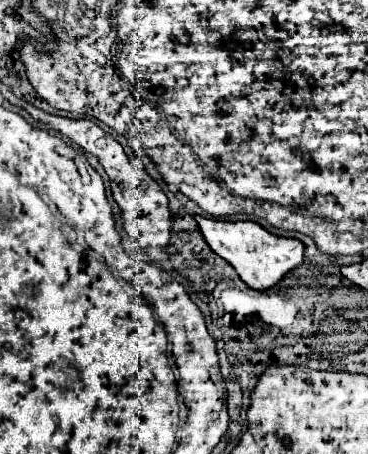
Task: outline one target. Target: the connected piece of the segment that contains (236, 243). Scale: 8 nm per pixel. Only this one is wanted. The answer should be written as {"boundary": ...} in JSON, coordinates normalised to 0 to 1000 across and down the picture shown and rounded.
{"boundary":[[[530,478],[541,491],[541,504],[568,535],[568,544],[622,575],[649,610],[698,641],[736,637],[753,628],[791,593],[813,588],[829,570],[829,540],[813,526],[780,526],[780,522],[753,522],[715,504],[709,496],[688,487],[601,487],[601,482],[563,482],[563,478]]]}

